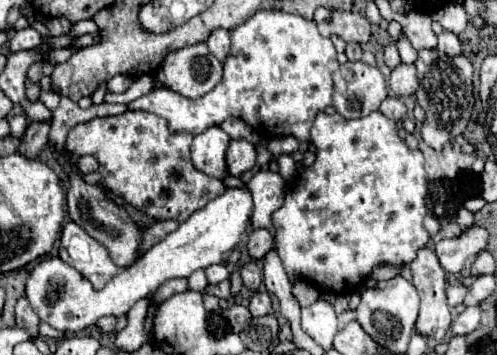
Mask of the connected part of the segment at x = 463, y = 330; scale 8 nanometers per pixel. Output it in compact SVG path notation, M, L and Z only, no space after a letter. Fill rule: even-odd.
M469 306L463 314L459 314L459 318L451 324L451 336L467 336L471 334L477 326L479 326L479 316L481 310L479 306Z

